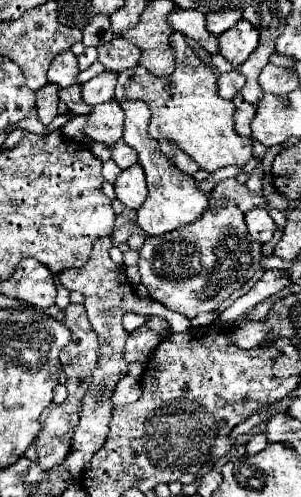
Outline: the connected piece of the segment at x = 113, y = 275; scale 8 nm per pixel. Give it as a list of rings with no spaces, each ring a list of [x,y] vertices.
[[[101,236],[95,240],[93,244],[93,252],[91,258],[81,266],[81,268],[71,268],[71,270],[63,270],[59,274],[59,282],[67,288],[67,290],[77,290],[85,296],[85,310],[89,316],[89,322],[93,326],[93,330],[99,334],[99,344],[101,344],[101,356],[99,356],[99,364],[93,372],[93,380],[89,384],[89,390],[83,398],[81,404],[81,420],[79,426],[75,428],[73,434],[73,442],[71,442],[71,454],[69,458],[63,460],[63,468],[79,480],[79,476],[89,468],[91,456],[103,446],[105,436],[109,432],[109,420],[111,420],[111,394],[115,384],[127,374],[127,362],[121,358],[123,356],[123,346],[127,340],[127,332],[121,326],[121,316],[127,310],[133,310],[137,314],[149,316],[151,314],[151,300],[145,298],[137,298],[133,294],[133,286],[129,284],[127,276],[125,276],[125,268],[117,266],[109,256],[107,256],[107,240],[111,240],[111,236]]]

